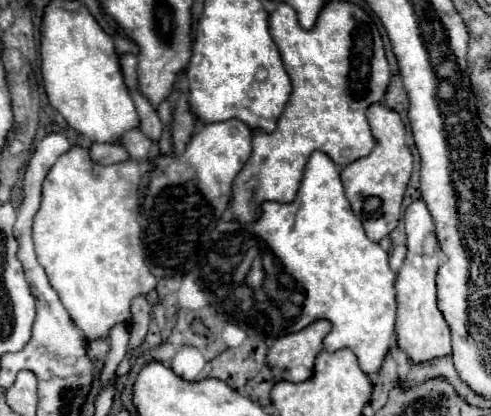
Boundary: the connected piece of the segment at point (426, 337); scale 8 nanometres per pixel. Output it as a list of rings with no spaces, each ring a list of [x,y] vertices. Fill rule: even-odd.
[[[422,198],[414,200],[406,208],[404,222],[406,222],[406,236],[408,236],[408,242],[406,242],[408,252],[396,276],[396,302],[398,302],[396,334],[398,334],[400,348],[408,354],[410,360],[426,362],[436,356],[444,356],[452,352],[450,328],[442,312],[438,310],[438,300],[436,300],[436,272],[442,264],[442,250],[434,234],[432,216]]]

